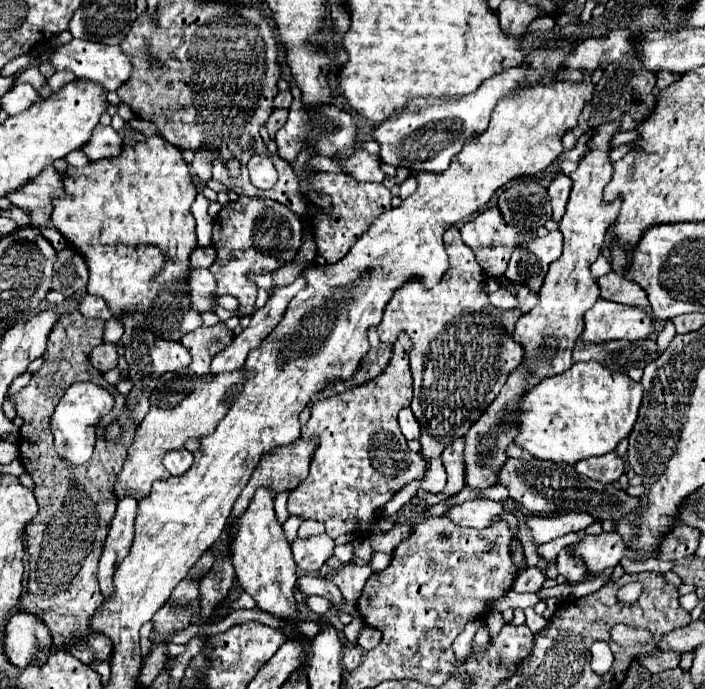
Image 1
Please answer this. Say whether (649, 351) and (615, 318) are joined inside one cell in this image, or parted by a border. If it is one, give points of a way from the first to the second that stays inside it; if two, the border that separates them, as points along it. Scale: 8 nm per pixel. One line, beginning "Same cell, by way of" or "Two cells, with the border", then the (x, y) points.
Two cells, with the border (581, 338), (585, 344), (600, 344), (615, 340), (637, 341), (656, 333)

